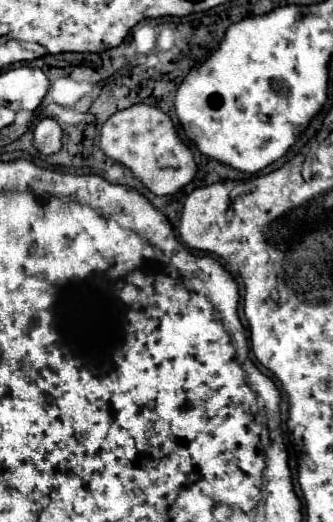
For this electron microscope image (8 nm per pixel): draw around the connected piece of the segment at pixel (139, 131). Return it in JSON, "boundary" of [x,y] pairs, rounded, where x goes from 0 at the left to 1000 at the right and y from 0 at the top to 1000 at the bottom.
{"boundary":[[[396,201],[372,213],[342,216],[300,247],[300,285],[336,308],[366,312],[393,326],[456,370],[474,375],[517,374],[541,366],[589,335],[589,312],[568,280],[538,262],[517,228],[456,201]]]}

